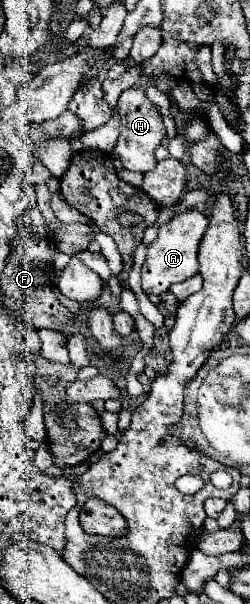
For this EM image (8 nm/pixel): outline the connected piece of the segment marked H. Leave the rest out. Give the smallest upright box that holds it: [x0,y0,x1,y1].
[112,88,166,174]

